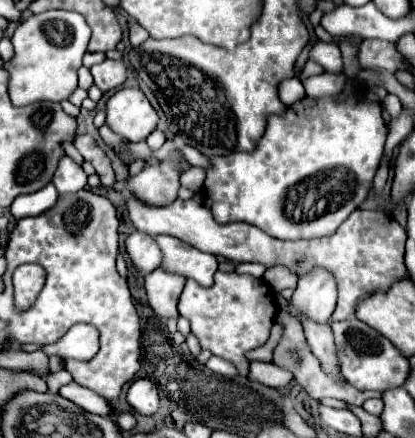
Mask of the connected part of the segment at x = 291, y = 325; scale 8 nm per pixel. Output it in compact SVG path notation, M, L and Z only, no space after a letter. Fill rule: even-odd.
M278 313L276 323L284 325L284 335L282 335L282 341L278 343L278 347L274 349L274 363L280 365L282 369L292 371L294 379L306 389L306 393L310 397L314 397L314 399L336 397L336 399L342 399L342 401L352 403L352 405L362 405L370 397L382 397L380 391L358 391L356 387L350 387L350 383L346 383L344 377L334 379L332 375L326 375L326 371L322 371L322 363L318 363L318 357L314 357L314 353L310 353L310 347L306 343L304 333L302 333L302 325L300 325L300 321L294 315Z

